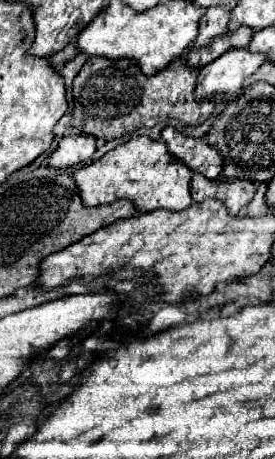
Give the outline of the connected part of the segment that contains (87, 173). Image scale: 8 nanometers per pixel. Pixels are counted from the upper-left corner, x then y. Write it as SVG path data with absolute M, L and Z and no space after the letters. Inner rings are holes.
M144 135L136 139L132 137L130 141L108 151L102 159L76 169L72 175L78 183L84 205L102 205L118 199L130 199L138 207L138 211L144 213L160 207L170 211L182 211L192 203L192 171L168 151L164 141Z

